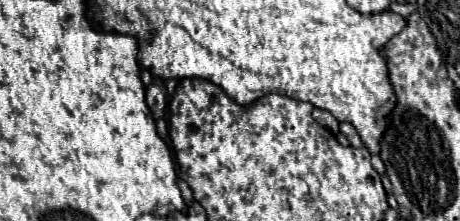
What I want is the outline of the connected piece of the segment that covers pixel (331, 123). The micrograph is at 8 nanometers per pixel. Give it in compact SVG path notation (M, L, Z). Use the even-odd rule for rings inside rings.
M314 108L312 116L316 118L316 122L318 122L318 124L322 124L324 128L332 130L334 134L338 134L338 120L336 120L336 118L334 118L330 112L326 112L326 110L320 110L320 108Z

